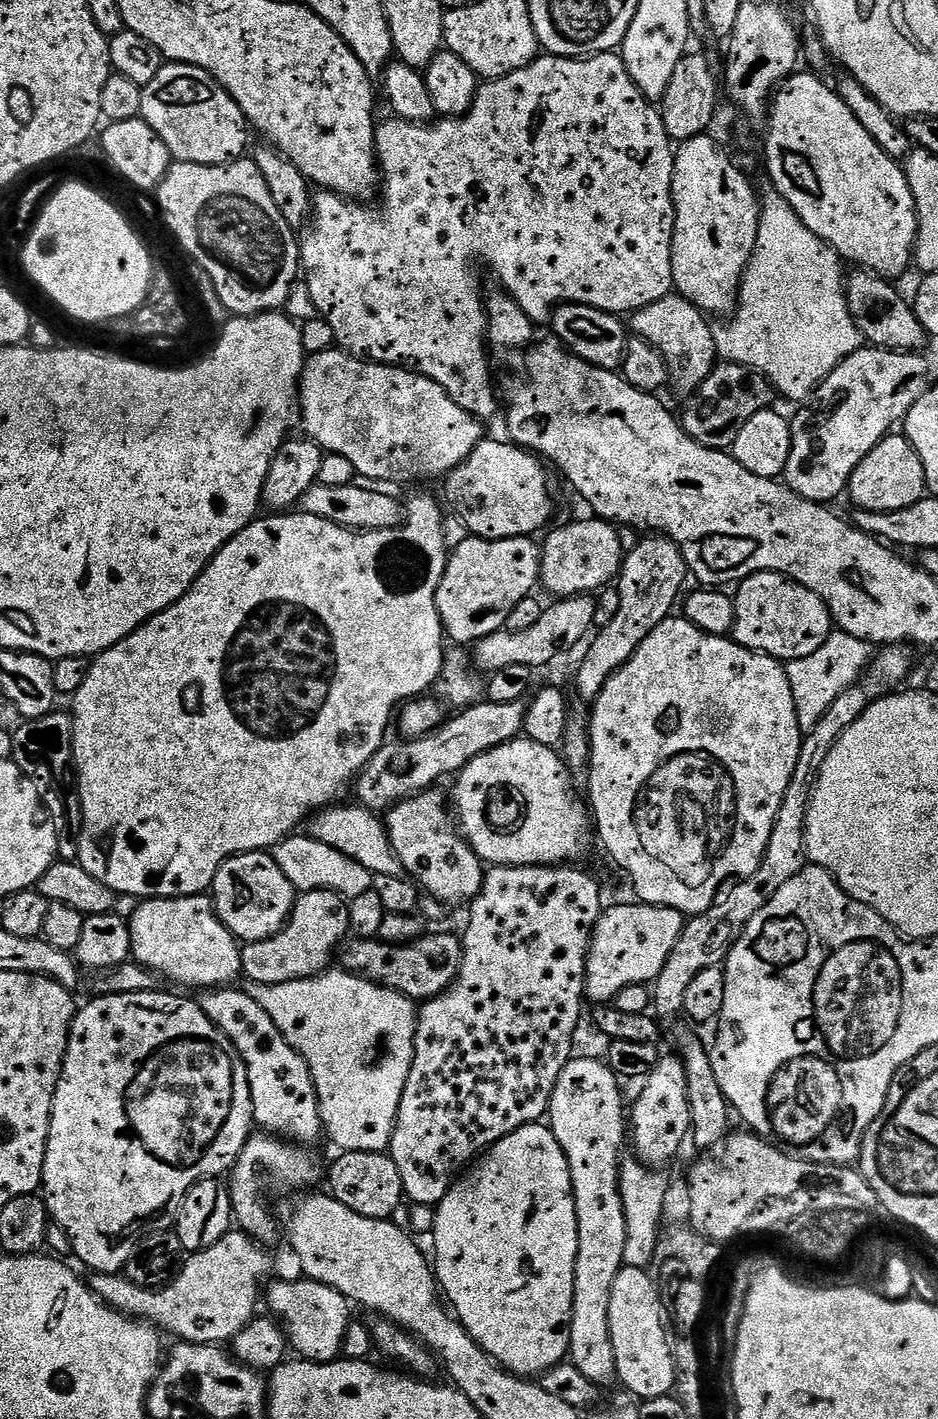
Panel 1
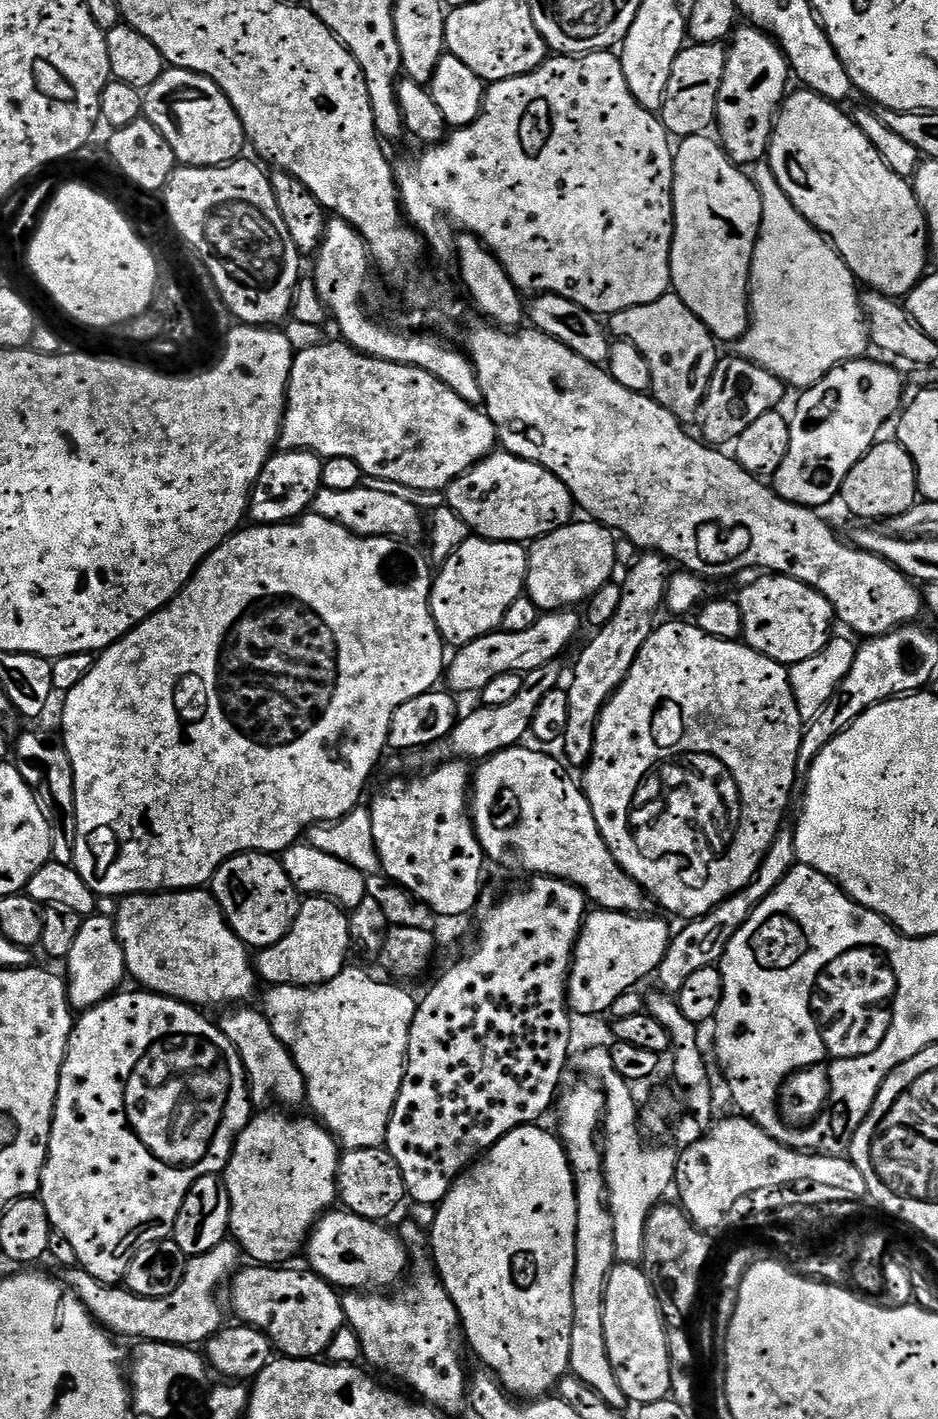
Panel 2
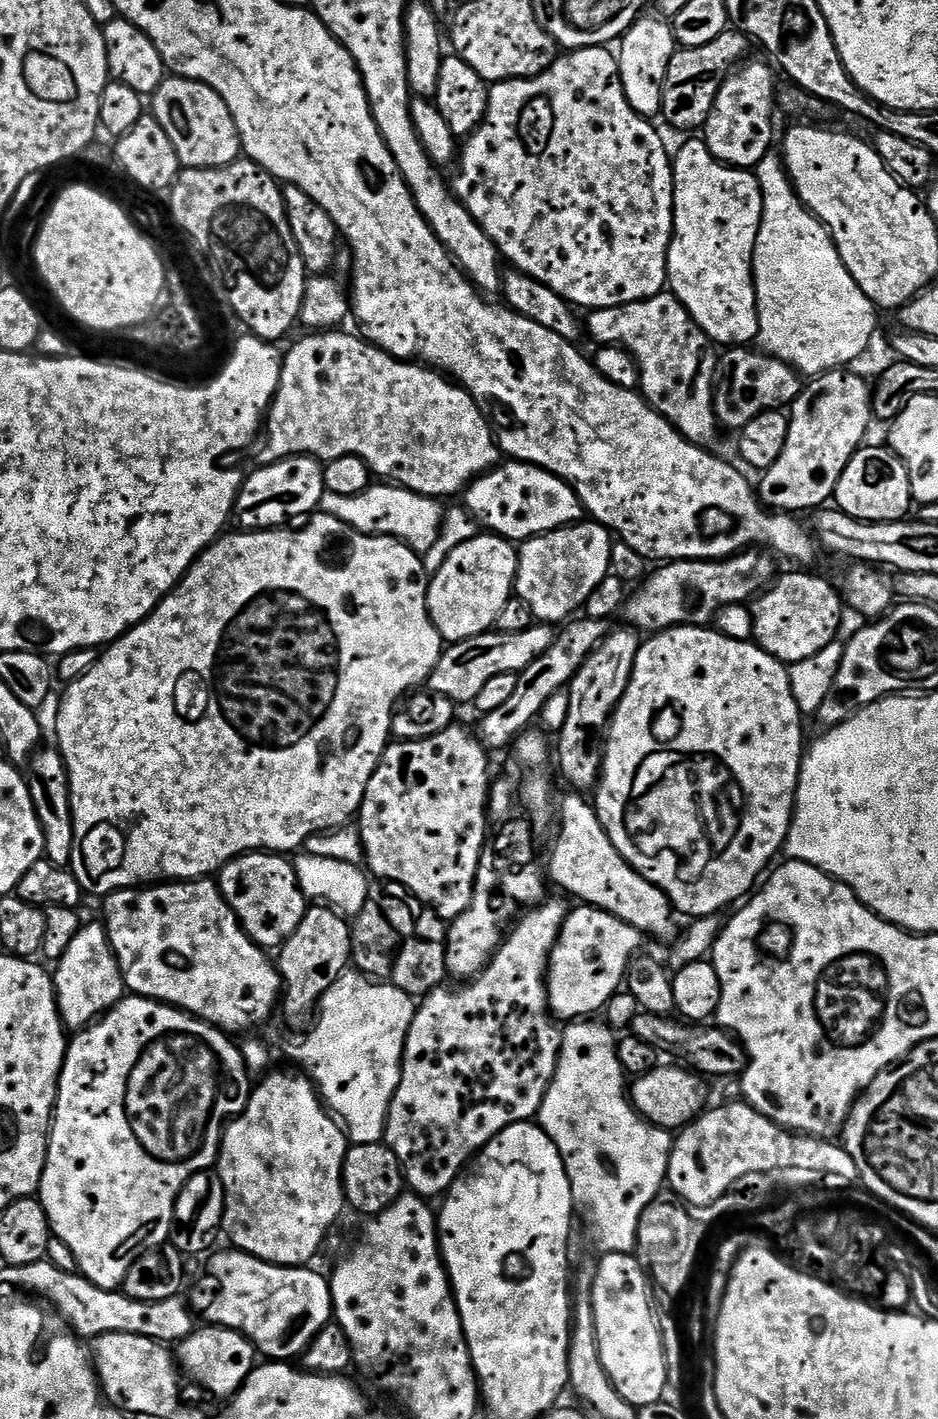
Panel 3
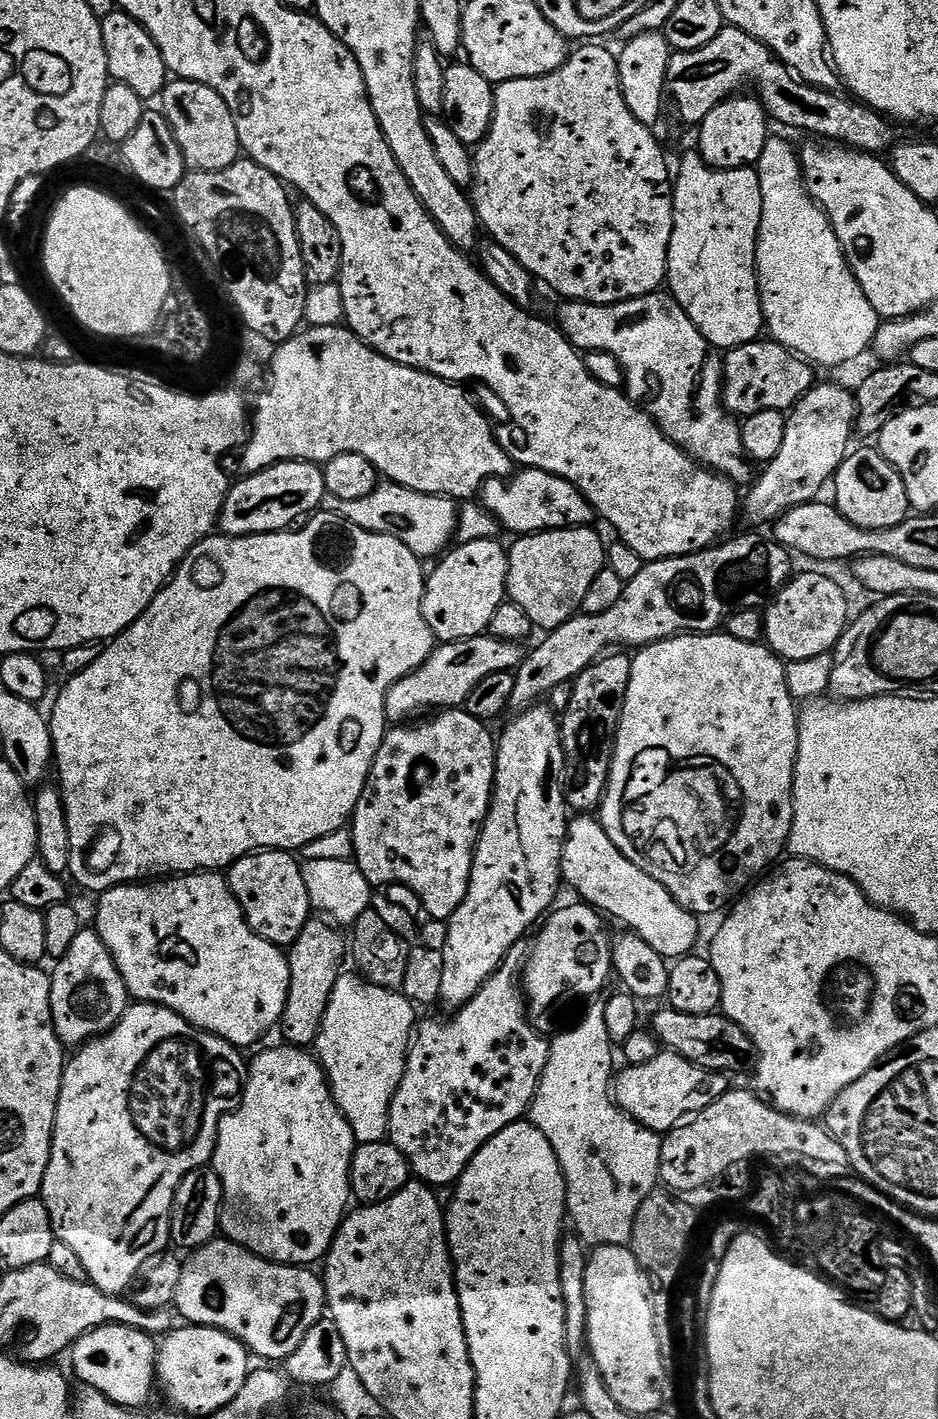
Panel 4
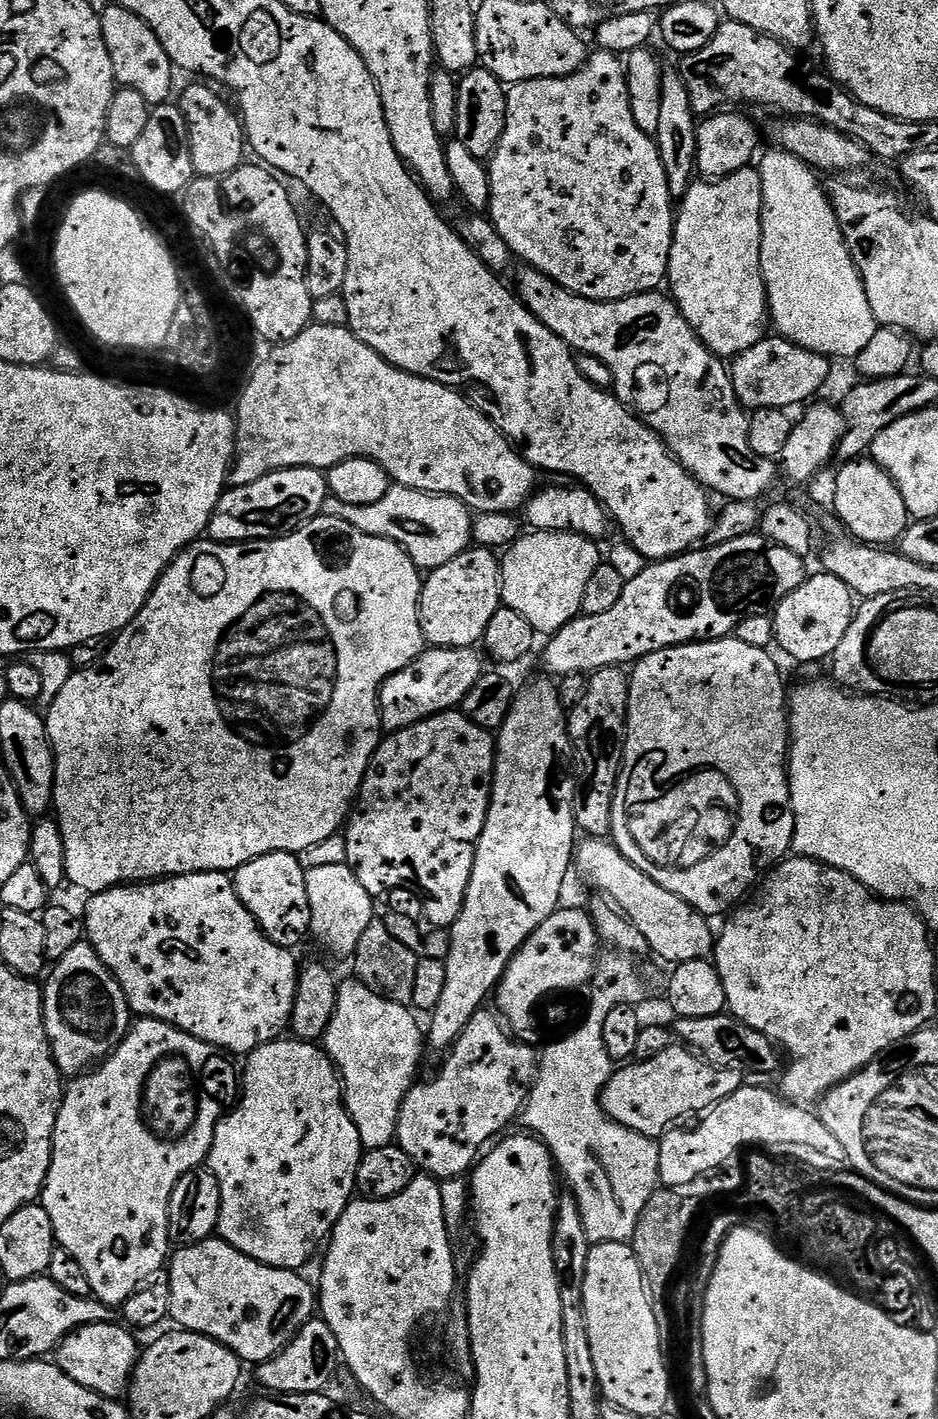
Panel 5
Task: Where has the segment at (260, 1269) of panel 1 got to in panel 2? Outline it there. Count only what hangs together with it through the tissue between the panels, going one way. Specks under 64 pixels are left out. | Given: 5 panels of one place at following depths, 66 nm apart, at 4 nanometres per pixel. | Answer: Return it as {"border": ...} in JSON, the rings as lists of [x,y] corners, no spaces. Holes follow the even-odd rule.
{"border":[[[225,1238],[221,1244],[214,1246],[214,1250],[189,1259],[182,1282],[178,1282],[178,1290],[174,1290],[174,1294],[166,1294],[166,1298],[142,1298],[129,1288],[103,1284],[79,1266],[67,1269],[62,1280],[86,1306],[90,1315],[117,1337],[129,1336],[132,1342],[200,1346],[225,1327],[226,1320],[216,1291],[231,1281],[241,1264],[240,1245]]]}

